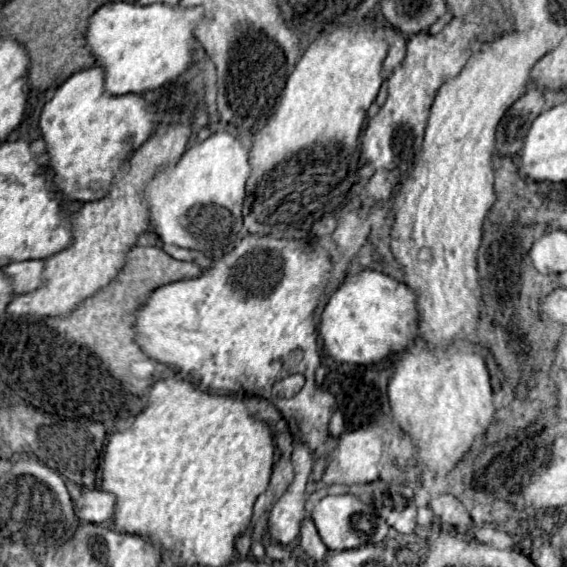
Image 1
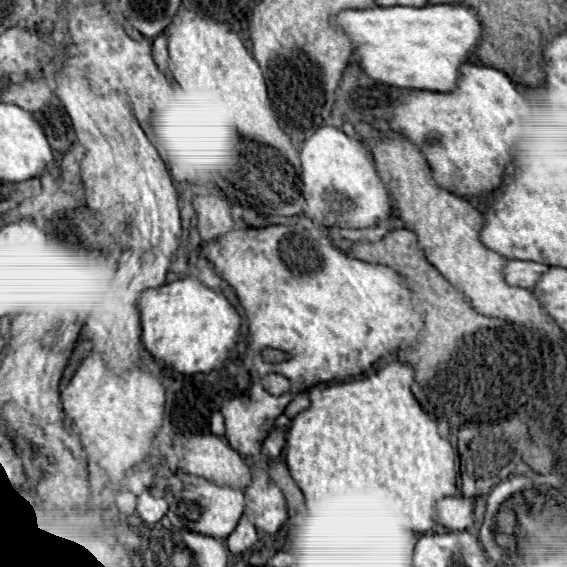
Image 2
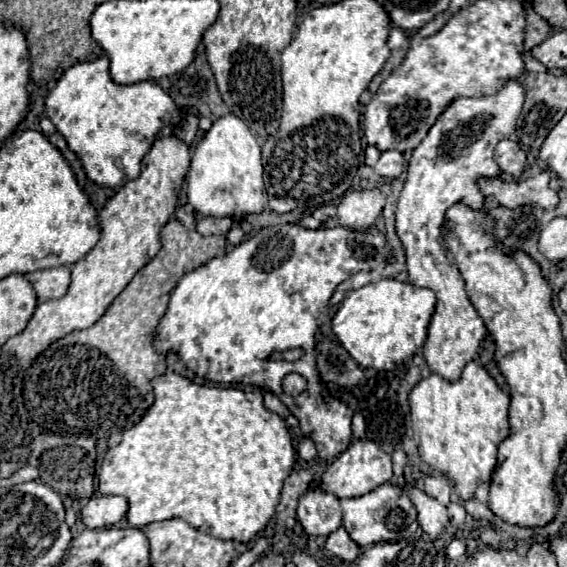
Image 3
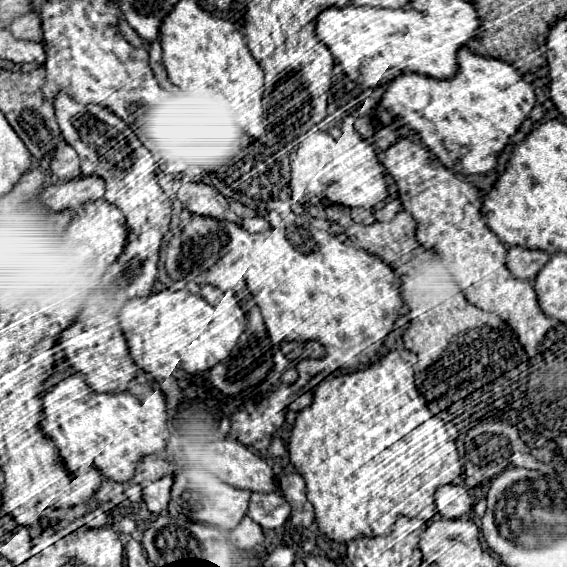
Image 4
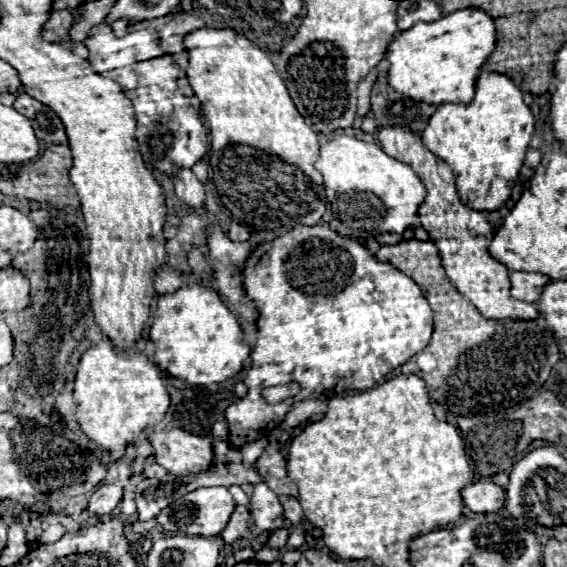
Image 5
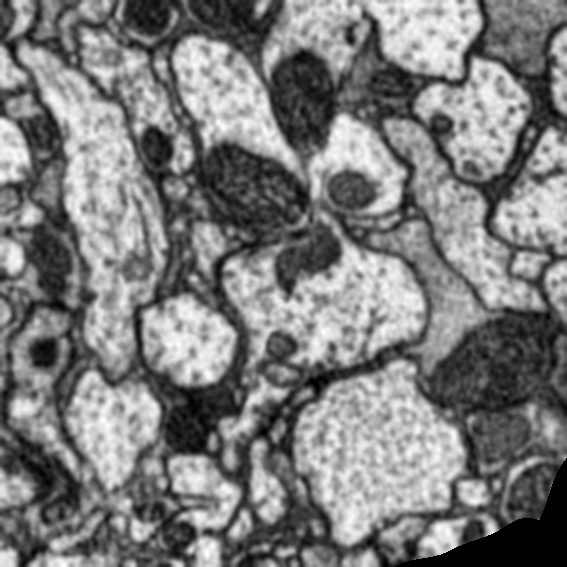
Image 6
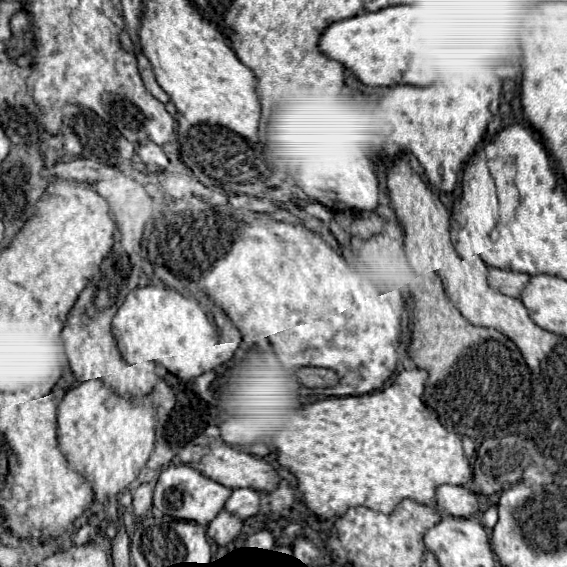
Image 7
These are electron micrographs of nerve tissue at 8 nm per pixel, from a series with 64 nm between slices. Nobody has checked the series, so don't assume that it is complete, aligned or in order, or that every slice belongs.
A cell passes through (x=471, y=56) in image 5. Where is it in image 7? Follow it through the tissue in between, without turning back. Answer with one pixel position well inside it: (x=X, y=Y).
(x=400, y=45)

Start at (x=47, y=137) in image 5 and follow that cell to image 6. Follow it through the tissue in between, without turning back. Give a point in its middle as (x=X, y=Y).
(x=25, y=108)

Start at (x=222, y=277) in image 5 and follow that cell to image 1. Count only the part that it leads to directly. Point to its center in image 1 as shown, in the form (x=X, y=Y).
(x=349, y=237)

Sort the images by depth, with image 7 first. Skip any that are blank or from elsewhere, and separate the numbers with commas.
7, 4, 3, 2, 6, 1, 5

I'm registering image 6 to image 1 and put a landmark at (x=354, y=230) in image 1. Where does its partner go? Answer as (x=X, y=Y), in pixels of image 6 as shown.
(x=206, y=244)

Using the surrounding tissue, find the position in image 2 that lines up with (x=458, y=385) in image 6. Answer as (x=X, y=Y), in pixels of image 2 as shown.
(x=454, y=394)

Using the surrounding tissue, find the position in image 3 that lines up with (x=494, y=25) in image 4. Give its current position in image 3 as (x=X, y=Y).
(x=82, y=29)

